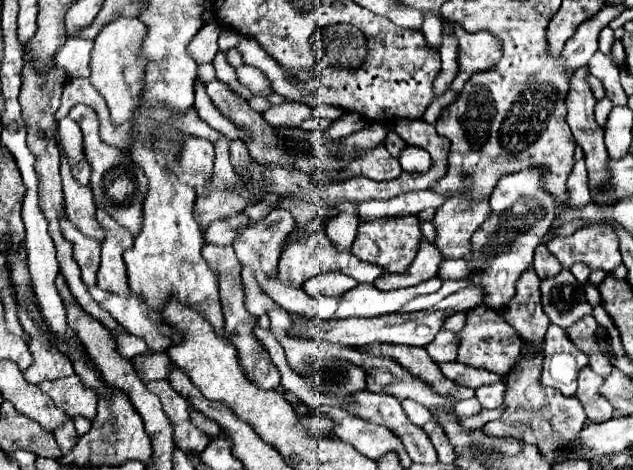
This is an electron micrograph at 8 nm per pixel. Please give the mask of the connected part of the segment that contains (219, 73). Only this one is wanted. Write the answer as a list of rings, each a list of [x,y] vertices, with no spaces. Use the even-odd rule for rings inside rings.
[[[218,51],[218,53],[216,53],[214,67],[216,67],[216,77],[218,77],[220,81],[228,83],[228,85],[230,85],[230,89],[232,89],[236,95],[240,95],[240,97],[242,97],[242,99],[246,99],[246,101],[250,101],[250,99],[254,97],[250,89],[246,89],[244,85],[240,85],[238,77],[236,77],[236,69],[226,61],[226,53],[222,53],[222,51]]]

